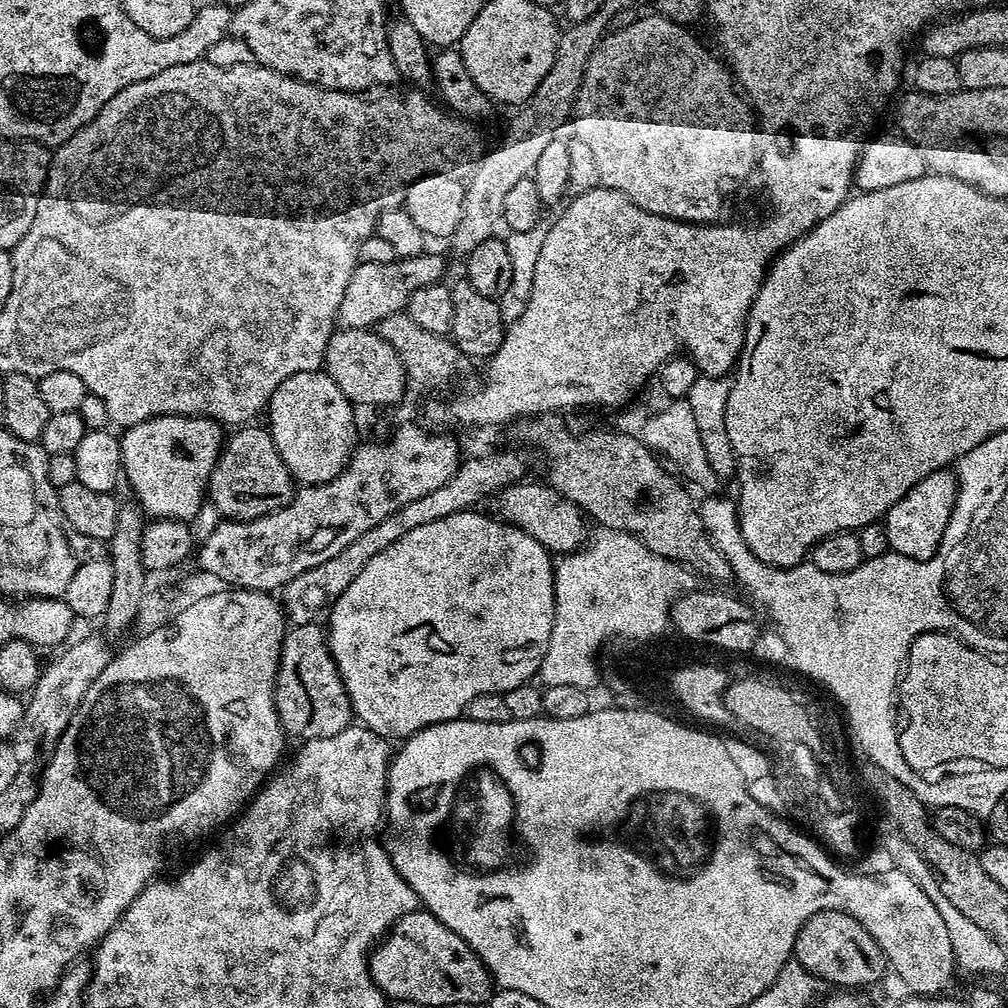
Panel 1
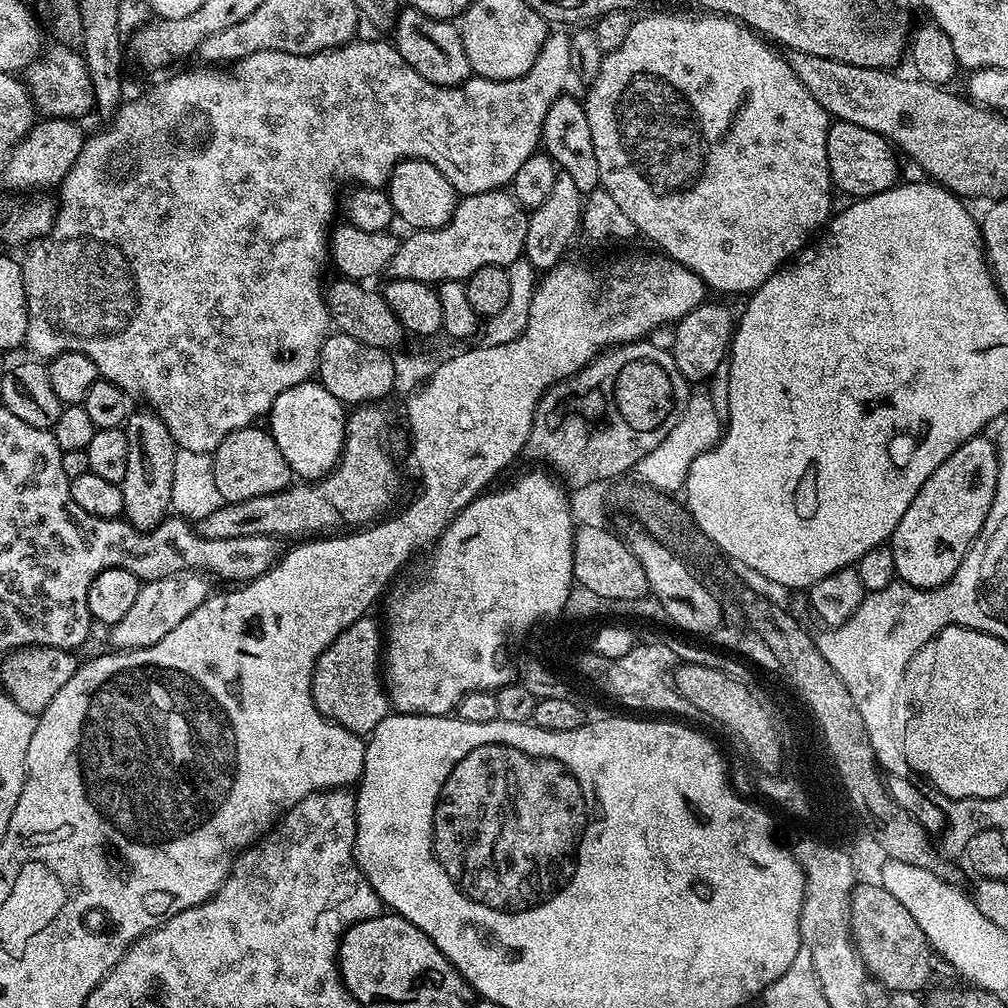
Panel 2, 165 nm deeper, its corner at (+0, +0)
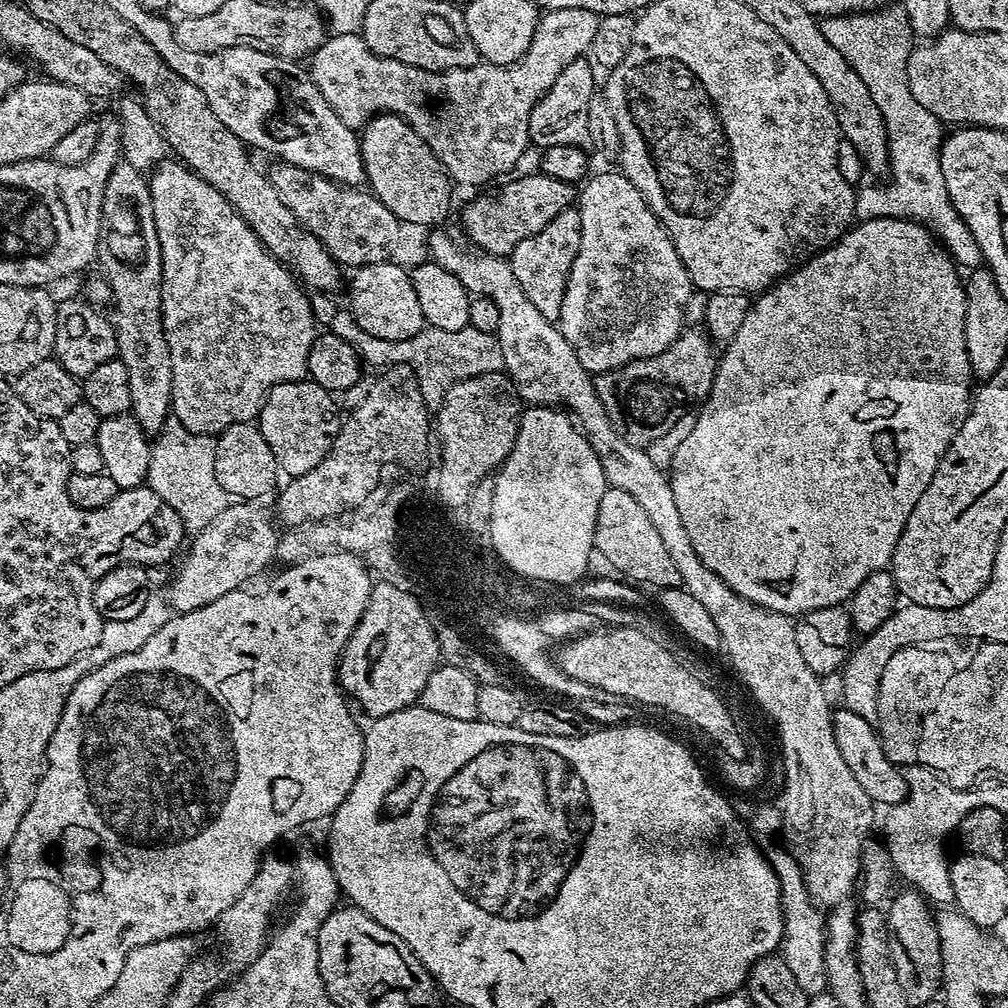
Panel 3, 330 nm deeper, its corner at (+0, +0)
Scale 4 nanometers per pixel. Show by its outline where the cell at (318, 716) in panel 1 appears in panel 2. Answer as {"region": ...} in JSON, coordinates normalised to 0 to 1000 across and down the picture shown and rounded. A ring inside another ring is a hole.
{"region":[[[365,609],[358,615],[352,615],[344,625],[335,629],[332,637],[314,653],[313,664],[310,670],[312,700],[315,700],[315,704],[324,714],[330,714],[358,732],[368,728],[375,716],[379,716],[387,708],[387,695],[379,674],[379,623],[374,616],[373,619]]]}

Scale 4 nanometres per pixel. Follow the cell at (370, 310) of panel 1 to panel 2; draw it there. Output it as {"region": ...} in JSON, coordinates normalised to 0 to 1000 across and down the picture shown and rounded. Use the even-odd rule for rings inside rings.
{"region":[[[493,188],[459,195],[453,201],[447,218],[438,226],[418,226],[406,229],[395,244],[395,252],[387,256],[384,273],[390,278],[414,278],[420,282],[436,284],[439,278],[463,280],[470,268],[478,268],[478,264],[494,264],[503,266],[511,258],[520,253],[522,228],[525,211],[511,198],[507,189]]]}

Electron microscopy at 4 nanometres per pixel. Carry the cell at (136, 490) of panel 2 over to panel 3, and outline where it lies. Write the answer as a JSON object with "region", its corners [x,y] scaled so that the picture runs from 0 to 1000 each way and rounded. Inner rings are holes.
{"region":[[[124,159],[110,170],[102,189],[94,261],[99,262],[98,273],[109,287],[110,301],[115,301],[115,347],[129,374],[129,412],[143,429],[158,431],[171,413],[171,360],[161,309],[163,261],[146,180],[142,172]]]}

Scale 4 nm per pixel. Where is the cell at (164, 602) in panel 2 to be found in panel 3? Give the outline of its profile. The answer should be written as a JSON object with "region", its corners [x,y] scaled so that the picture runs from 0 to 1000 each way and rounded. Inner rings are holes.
{"region":[[[230,498],[220,506],[203,524],[189,533],[190,549],[183,556],[175,576],[165,586],[170,602],[176,608],[196,605],[220,589],[241,584],[245,575],[250,575],[266,559],[276,552],[275,517],[254,498]]]}

